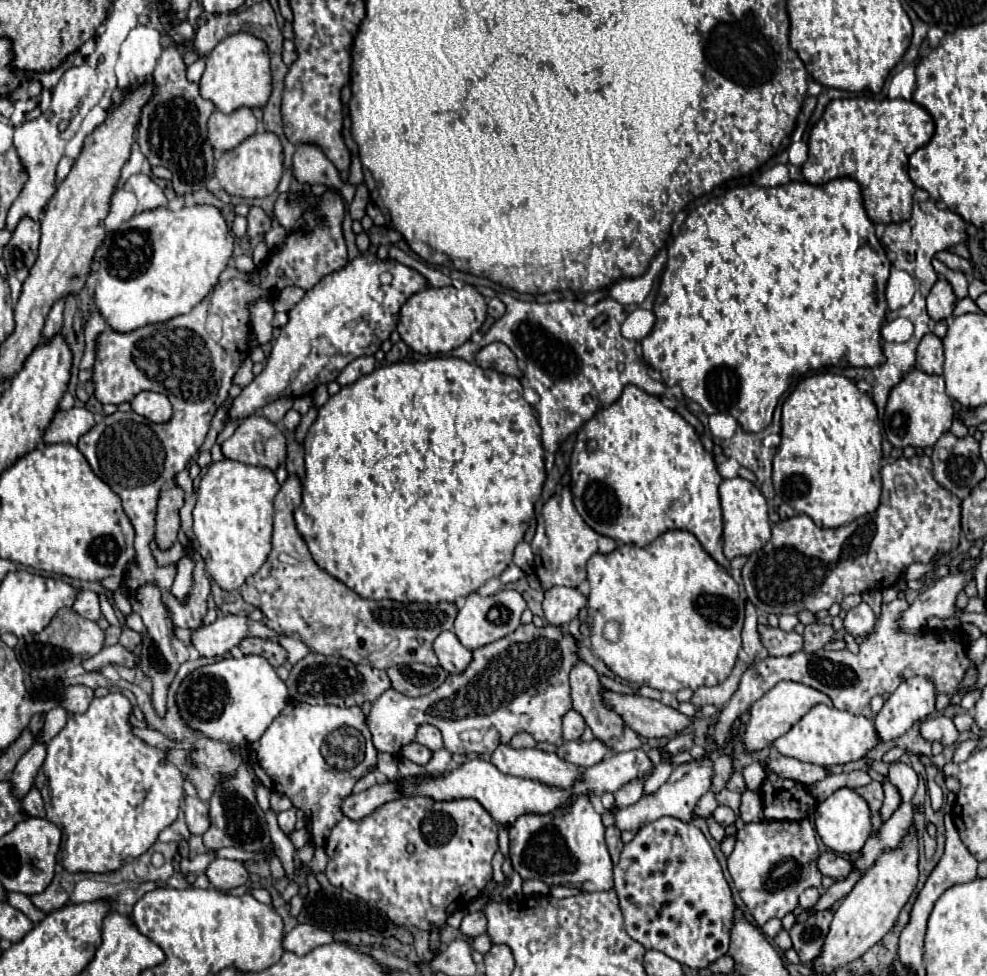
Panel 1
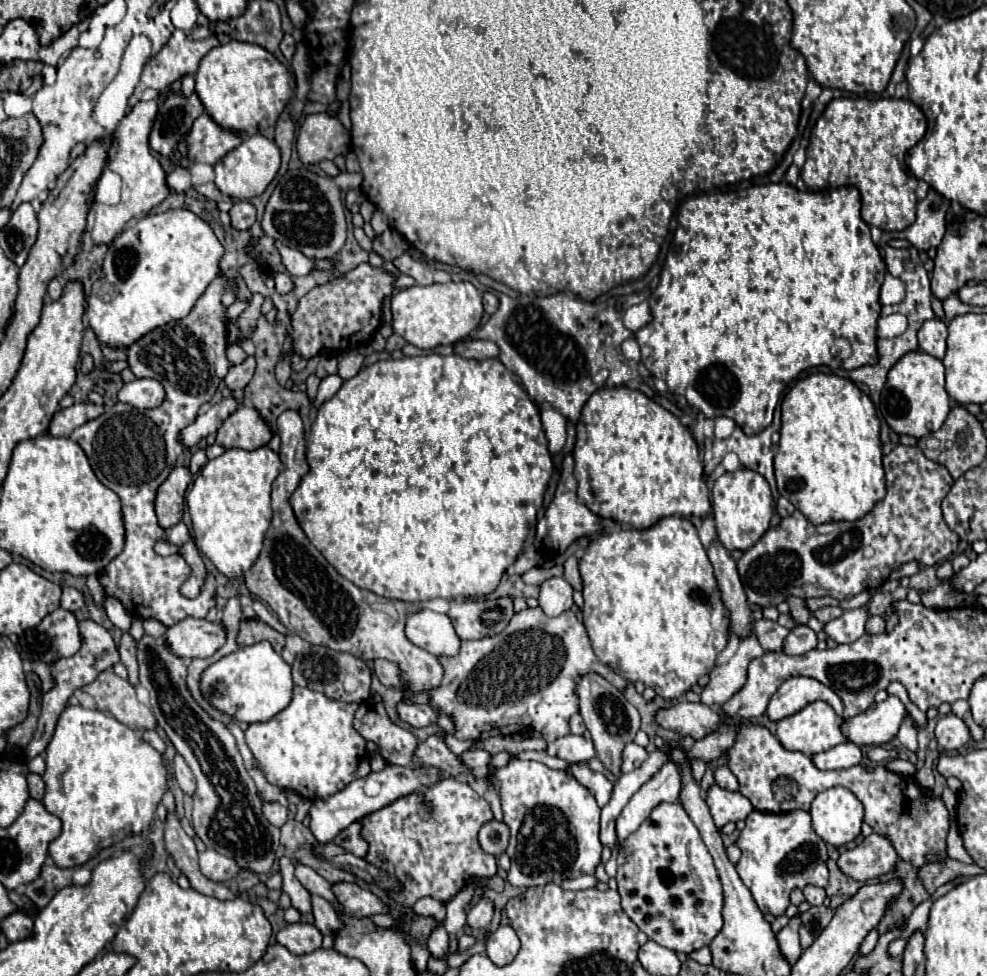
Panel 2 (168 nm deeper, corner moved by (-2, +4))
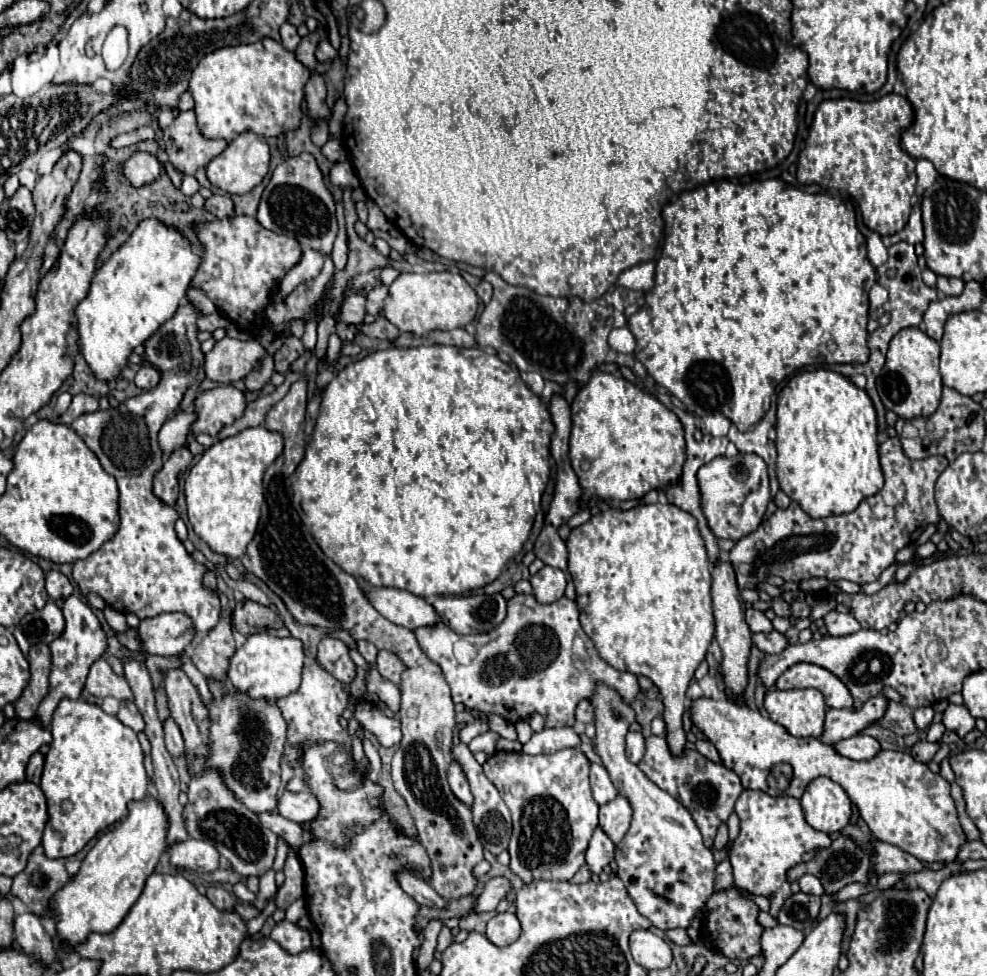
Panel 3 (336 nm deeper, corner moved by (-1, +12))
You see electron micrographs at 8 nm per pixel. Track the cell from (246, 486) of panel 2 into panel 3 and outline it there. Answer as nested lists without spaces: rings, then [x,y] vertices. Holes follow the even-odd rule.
[[[263,426],[247,428],[231,438],[215,442],[203,452],[201,460],[189,470],[185,480],[187,514],[195,534],[217,554],[241,558],[247,544],[253,540],[261,504],[263,504],[263,474],[283,450],[283,438]]]

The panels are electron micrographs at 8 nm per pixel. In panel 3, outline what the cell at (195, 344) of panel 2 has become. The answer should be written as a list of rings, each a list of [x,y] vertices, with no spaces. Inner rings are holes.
[[[193,302],[181,304],[175,316],[143,344],[143,360],[161,372],[161,382],[153,390],[125,400],[117,408],[83,414],[71,424],[89,450],[99,458],[103,470],[117,480],[121,516],[121,526],[113,540],[105,542],[85,562],[77,560],[73,564],[73,578],[83,594],[97,592],[119,612],[133,612],[139,618],[151,618],[163,612],[183,612],[193,618],[197,634],[203,634],[219,622],[221,608],[217,592],[203,588],[201,582],[207,566],[197,564],[177,538],[173,530],[177,512],[153,496],[153,476],[163,466],[163,452],[157,434],[167,418],[177,412],[185,392],[195,384],[197,370],[205,362],[197,338],[199,330],[195,328],[197,320],[193,328],[189,328],[189,316],[201,318],[201,310]]]

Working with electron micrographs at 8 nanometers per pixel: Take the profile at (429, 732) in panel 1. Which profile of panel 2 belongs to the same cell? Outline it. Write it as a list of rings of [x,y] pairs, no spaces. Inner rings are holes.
[[[398,702],[396,704],[396,712],[398,712],[398,718],[402,722],[408,722],[416,728],[422,728],[422,726],[428,726],[432,722],[436,722],[436,712],[432,710],[432,706],[418,706],[418,704],[404,704],[404,702]]]

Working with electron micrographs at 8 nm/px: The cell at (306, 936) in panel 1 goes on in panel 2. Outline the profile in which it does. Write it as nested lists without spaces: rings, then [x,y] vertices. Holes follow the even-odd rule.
[[[288,924],[276,934],[278,944],[288,948],[292,954],[308,954],[320,948],[322,934],[312,924]]]

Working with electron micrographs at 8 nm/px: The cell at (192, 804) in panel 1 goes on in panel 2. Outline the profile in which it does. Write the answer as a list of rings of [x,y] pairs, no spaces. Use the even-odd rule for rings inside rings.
[[[180,754],[174,756],[174,776],[186,794],[194,794],[194,774]]]

